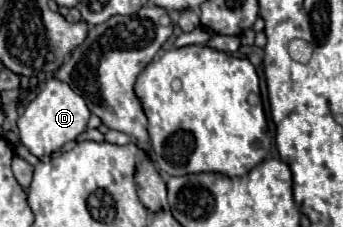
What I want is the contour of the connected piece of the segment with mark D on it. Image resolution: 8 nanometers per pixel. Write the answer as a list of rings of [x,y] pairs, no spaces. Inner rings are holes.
[[[49,79],[43,91],[27,105],[25,113],[19,117],[19,137],[21,143],[37,157],[59,151],[67,141],[77,139],[89,123],[89,107],[81,95],[77,95],[69,85],[57,79]]]

